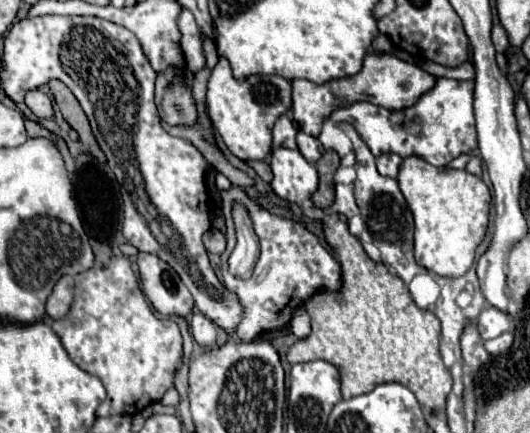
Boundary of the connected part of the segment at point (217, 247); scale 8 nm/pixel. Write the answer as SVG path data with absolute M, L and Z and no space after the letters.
M209 229L205 235L203 235L203 243L205 243L205 249L209 253L223 253L225 251L225 235L217 229Z

